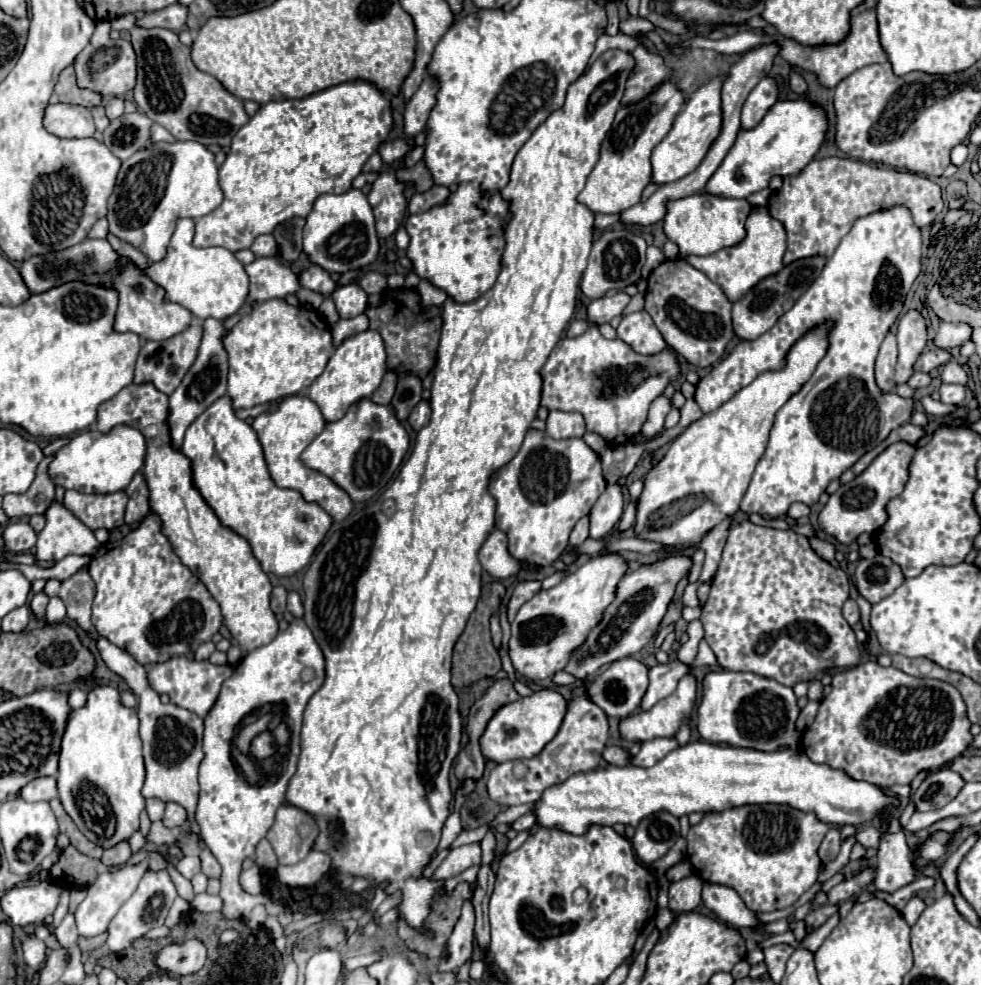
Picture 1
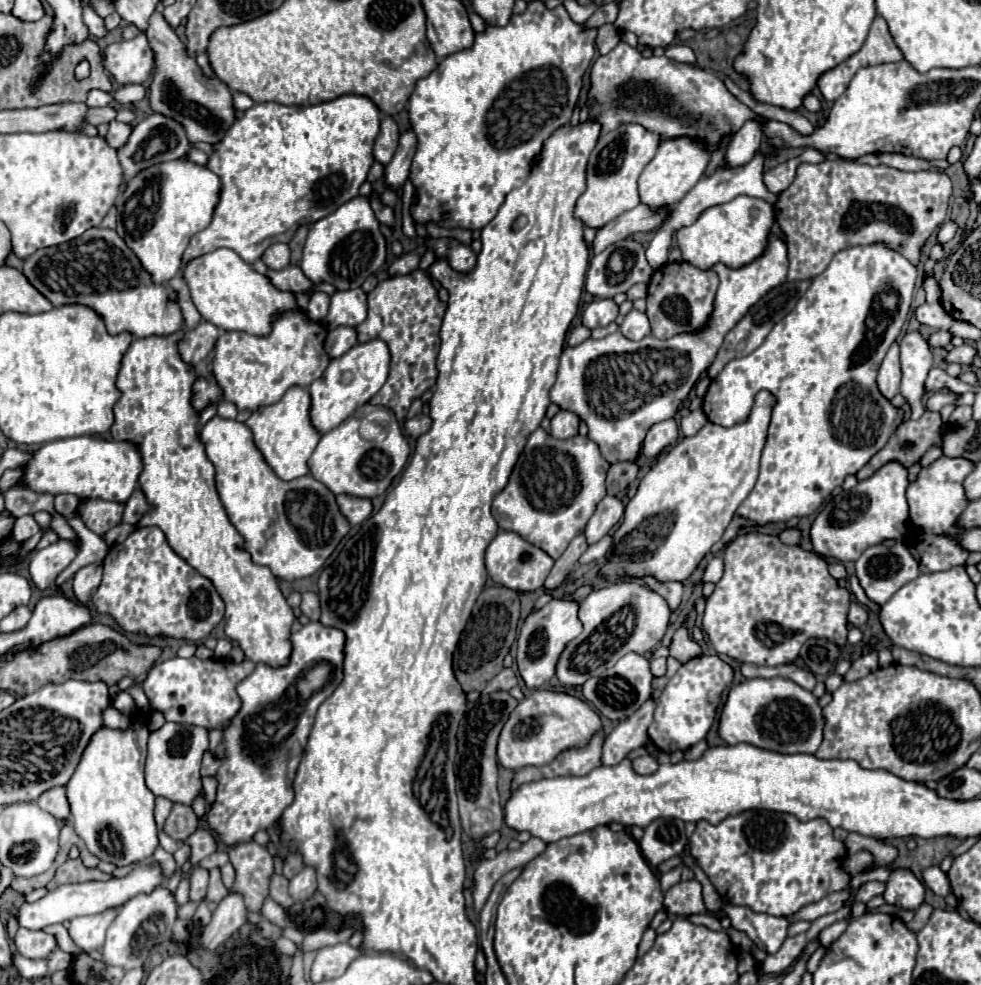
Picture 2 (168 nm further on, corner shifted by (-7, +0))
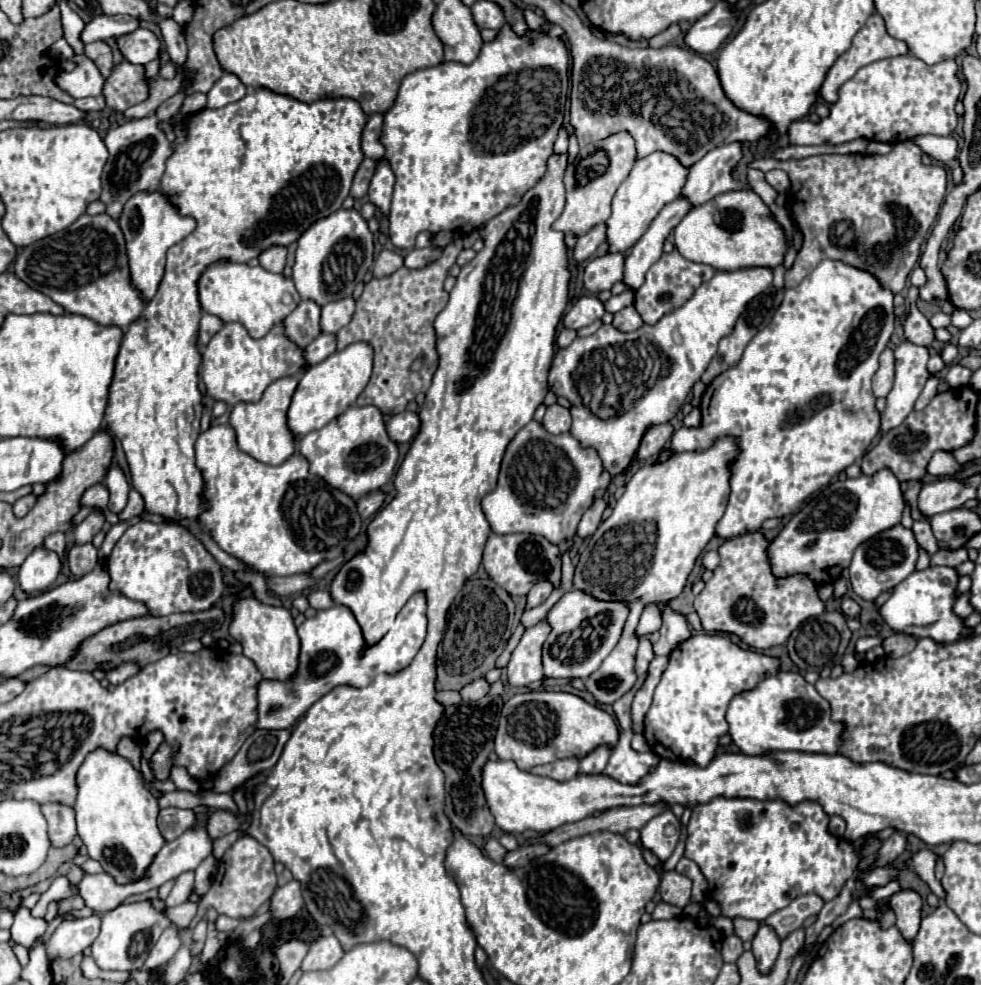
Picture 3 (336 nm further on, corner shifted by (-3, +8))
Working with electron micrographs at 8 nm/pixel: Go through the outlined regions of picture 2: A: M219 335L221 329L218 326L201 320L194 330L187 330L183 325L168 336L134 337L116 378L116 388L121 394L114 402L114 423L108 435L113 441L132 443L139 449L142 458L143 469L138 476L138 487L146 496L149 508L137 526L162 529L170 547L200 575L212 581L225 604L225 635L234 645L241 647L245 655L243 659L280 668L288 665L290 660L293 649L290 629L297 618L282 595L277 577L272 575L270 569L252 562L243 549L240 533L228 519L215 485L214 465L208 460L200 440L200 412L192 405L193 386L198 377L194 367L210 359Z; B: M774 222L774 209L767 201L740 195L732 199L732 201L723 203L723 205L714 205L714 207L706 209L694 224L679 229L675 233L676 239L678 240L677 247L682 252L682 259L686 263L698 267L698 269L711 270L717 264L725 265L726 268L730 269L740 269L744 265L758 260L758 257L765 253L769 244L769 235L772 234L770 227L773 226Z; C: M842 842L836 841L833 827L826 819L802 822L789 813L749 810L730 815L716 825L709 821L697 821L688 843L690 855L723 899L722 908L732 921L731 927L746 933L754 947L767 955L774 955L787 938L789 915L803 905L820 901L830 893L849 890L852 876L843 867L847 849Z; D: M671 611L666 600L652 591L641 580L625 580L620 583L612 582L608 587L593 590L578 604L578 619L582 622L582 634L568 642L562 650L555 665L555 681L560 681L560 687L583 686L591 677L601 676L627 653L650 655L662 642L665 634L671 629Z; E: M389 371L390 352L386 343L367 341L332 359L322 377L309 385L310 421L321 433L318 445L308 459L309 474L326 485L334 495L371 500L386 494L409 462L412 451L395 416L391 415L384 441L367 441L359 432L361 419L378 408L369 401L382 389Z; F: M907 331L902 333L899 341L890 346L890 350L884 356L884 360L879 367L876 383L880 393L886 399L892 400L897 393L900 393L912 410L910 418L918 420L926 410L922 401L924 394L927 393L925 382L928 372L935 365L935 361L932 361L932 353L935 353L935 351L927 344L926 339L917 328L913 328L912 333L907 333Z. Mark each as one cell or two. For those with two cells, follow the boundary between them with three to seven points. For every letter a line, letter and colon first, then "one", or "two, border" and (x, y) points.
A: two, border (186, 329), (177, 344), (177, 348), (179, 355), (193, 367)
B: one
C: two, border (724, 901), (729, 904), (748, 907), (755, 912), (785, 916), (787, 918)
D: one
E: two, border (368, 402), (361, 405), (335, 427), (321, 434)
F: two, border (898, 341), (898, 360), (900, 365), (899, 392)

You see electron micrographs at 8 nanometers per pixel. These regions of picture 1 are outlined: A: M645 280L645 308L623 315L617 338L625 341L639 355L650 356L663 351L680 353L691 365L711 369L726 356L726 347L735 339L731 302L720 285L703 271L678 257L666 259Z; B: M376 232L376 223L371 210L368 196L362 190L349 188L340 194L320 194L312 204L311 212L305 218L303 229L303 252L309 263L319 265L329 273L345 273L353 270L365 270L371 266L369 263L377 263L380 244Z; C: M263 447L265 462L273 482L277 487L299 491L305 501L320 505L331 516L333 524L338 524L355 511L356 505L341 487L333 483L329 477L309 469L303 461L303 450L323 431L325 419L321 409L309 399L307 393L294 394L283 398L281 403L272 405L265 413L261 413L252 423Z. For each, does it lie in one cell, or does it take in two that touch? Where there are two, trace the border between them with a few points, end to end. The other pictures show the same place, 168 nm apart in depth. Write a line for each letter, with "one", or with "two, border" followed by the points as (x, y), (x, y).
A: two, border (643, 310), (650, 316), (664, 340), (674, 351)
B: one
C: one

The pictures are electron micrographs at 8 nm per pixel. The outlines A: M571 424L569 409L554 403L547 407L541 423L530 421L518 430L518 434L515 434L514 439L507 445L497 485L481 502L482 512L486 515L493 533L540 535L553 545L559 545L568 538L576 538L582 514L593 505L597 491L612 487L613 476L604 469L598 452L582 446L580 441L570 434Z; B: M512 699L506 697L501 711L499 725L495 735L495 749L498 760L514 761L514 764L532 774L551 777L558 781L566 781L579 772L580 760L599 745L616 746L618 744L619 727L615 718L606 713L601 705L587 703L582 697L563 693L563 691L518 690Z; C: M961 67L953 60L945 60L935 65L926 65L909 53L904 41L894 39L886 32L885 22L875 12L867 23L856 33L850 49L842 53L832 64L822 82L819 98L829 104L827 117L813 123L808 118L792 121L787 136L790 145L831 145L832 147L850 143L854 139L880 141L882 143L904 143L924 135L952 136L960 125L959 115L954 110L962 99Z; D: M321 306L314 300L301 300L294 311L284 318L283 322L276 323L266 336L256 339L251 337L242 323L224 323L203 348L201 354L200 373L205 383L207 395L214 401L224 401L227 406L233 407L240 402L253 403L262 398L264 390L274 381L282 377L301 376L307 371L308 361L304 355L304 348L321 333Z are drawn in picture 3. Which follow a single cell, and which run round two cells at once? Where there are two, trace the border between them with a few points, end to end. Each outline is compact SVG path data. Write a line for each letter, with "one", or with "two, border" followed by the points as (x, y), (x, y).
A: two, border (540, 424), (553, 434), (559, 434), (564, 431), (568, 432)
B: two, border (580, 758), (578, 756), (557, 758), (528, 769)
C: two, border (908, 53), (887, 56), (862, 66), (838, 89), (836, 100), (829, 104)
D: two, border (283, 322), (285, 334), (303, 348)

